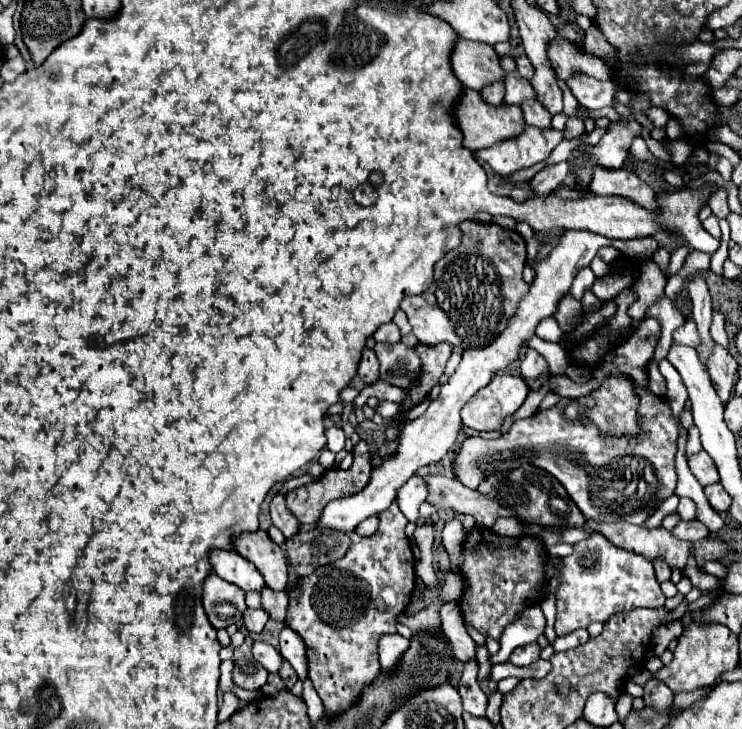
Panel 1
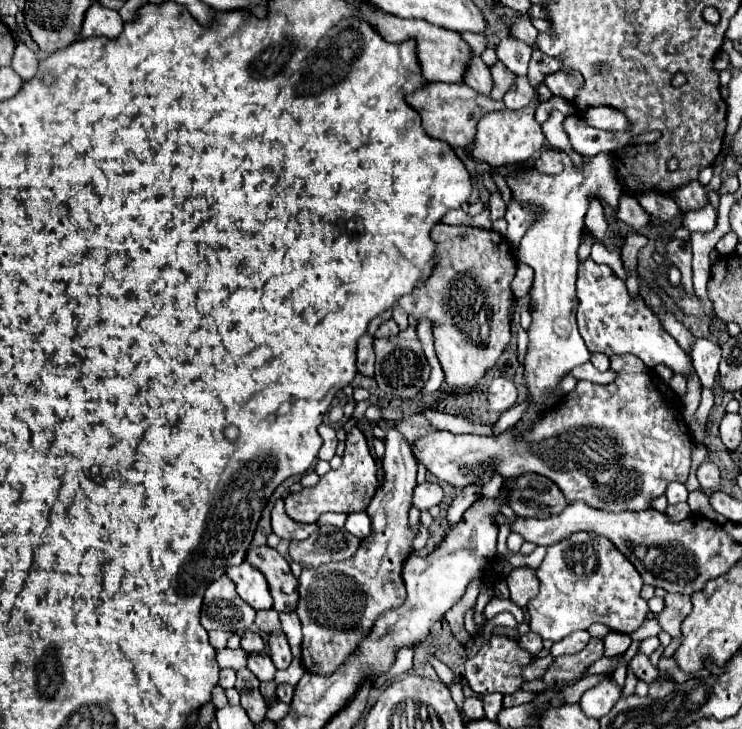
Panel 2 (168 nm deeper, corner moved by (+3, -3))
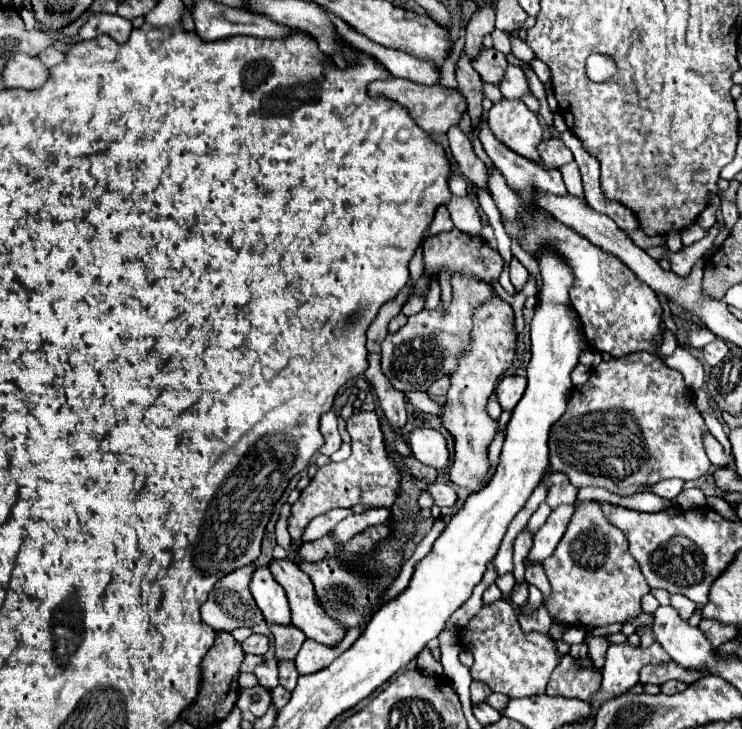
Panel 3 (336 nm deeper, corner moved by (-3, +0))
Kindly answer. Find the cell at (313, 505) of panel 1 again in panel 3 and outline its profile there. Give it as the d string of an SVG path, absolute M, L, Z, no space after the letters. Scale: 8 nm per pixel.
M360 411L354 413L346 429L352 437L352 455L342 463L330 463L326 467L320 467L316 477L310 481L310 485L300 493L300 499L292 505L292 513L288 517L288 531L292 539L300 539L306 525L336 507L352 507L356 503L368 505L368 507L386 507L390 509L396 493L400 489L400 473L394 467L394 461L386 453L384 437L380 431L380 421L374 411Z

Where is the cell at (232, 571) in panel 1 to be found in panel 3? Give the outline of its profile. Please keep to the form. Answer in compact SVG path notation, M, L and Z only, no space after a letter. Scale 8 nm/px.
M254 567L252 579L250 579L250 591L266 621L284 623L284 625L292 623L286 593L272 577L268 567Z

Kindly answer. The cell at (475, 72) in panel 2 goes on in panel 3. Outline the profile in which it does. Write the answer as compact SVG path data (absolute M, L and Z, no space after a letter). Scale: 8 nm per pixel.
M490 7L478 9L472 15L472 19L468 21L468 27L466 27L464 51L466 51L470 61L474 61L480 55L480 51L484 49L482 39L484 39L484 35L488 35L492 31L494 31L494 11Z

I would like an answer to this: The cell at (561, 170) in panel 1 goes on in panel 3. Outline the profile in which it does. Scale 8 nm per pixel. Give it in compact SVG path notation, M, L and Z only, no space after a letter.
M548 139L548 141L542 141L538 145L538 151L540 151L540 159L546 167L562 167L566 163L570 163L574 157L572 157L572 151L560 141L560 139Z

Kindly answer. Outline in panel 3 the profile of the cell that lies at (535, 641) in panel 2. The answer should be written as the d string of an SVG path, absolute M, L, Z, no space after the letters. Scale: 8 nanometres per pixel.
M540 605L538 611L534 611L532 615L518 615L520 619L520 627L526 633L542 633L542 635L550 635L550 627L552 627L552 619L548 617L548 613L544 613L544 605Z

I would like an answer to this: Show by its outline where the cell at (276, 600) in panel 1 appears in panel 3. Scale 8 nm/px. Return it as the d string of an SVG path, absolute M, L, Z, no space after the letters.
M282 659L280 661L280 685L284 685L286 689L294 689L296 687L296 679L298 679L298 671L294 661L290 659Z

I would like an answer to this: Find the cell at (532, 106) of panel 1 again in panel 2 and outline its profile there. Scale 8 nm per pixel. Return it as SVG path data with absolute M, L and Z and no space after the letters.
M518 76L514 80L514 88L510 88L504 96L504 104L510 108L510 110L520 110L524 108L526 104L530 104L530 100L536 96L536 90L532 88L532 84L528 82L526 76Z

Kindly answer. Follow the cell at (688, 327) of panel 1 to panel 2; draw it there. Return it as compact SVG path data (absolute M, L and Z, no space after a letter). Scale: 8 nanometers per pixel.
M698 338L692 348L694 368L702 380L702 386L712 388L716 384L718 364L720 364L720 346L708 338Z

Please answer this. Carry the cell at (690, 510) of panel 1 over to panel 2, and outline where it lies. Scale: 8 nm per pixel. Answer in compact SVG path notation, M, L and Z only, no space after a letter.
M676 482L676 484L670 484L670 488L666 488L666 498L668 498L668 504L678 504L678 502L686 502L688 498L688 492L686 492L686 486L682 482Z

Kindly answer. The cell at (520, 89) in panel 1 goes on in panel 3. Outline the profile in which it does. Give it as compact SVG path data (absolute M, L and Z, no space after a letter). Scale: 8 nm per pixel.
M484 49L484 53L480 53L480 57L472 65L480 73L482 81L498 87L504 79L504 71L508 67L508 61L506 61L504 53L496 51L496 49Z

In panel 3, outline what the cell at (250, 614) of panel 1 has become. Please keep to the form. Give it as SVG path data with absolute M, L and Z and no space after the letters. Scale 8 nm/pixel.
M252 633L244 643L242 643L242 649L244 653L254 653L254 655L264 655L270 647L270 641L266 635L258 635L258 633Z

